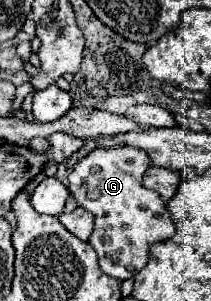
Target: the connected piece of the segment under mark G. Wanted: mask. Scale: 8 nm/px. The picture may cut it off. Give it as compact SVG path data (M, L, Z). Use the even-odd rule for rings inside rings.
M134 146L96 148L82 158L70 172L70 194L76 202L94 214L94 232L90 244L98 252L98 264L104 274L128 280L136 276L148 262L152 244L168 240L176 234L176 220L162 196L142 186L144 172L150 168L148 152Z

